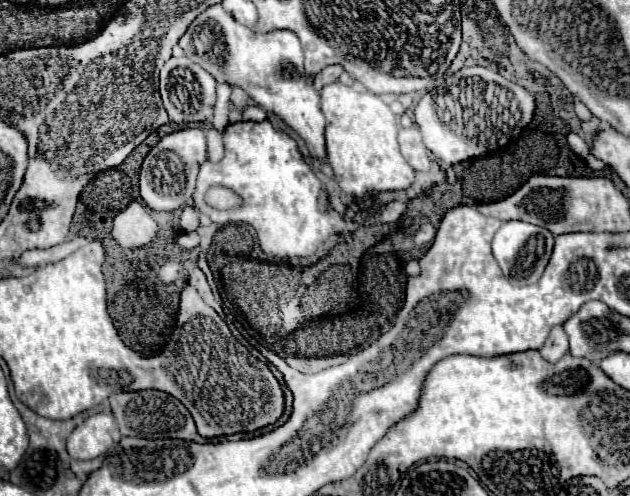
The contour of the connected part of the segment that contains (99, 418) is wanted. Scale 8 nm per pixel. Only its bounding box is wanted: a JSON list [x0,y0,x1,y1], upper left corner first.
[68,414,116,460]

